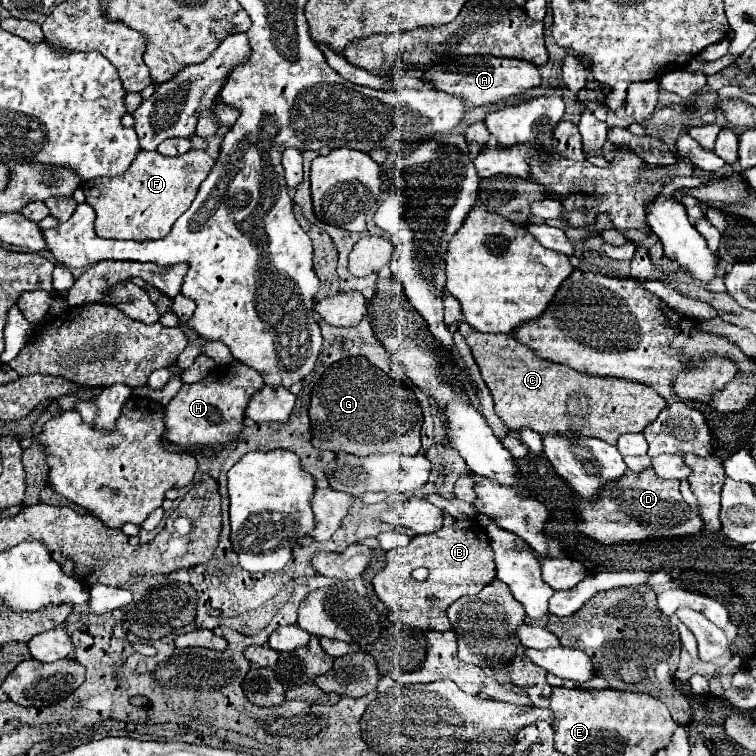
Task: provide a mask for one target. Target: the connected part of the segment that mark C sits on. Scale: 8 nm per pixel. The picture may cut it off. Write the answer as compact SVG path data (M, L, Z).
M467 322L459 324L459 332L469 344L481 378L493 396L497 416L511 432L529 426L537 434L595 436L615 444L621 434L643 432L667 406L653 388L641 382L587 376L567 366L541 360L509 334L483 334L469 328Z

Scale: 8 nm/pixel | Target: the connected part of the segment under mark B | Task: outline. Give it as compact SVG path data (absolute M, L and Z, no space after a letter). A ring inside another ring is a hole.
M445 514L443 526L437 532L417 534L415 538L411 538L411 542L407 546L385 552L385 566L373 576L371 582L373 582L373 588L379 596L379 600L385 602L389 610L389 621L401 622L401 624L407 624L411 628L421 628L421 630L439 630L439 632L449 630L451 624L447 620L445 610L461 596L477 594L495 580L495 562L491 560L491 548L487 548L487 540L479 540L477 534L479 534L479 528L477 528L475 518L457 520L451 514ZM417 566L429 568L429 578L425 582L417 582L411 578L411 570L415 570Z

